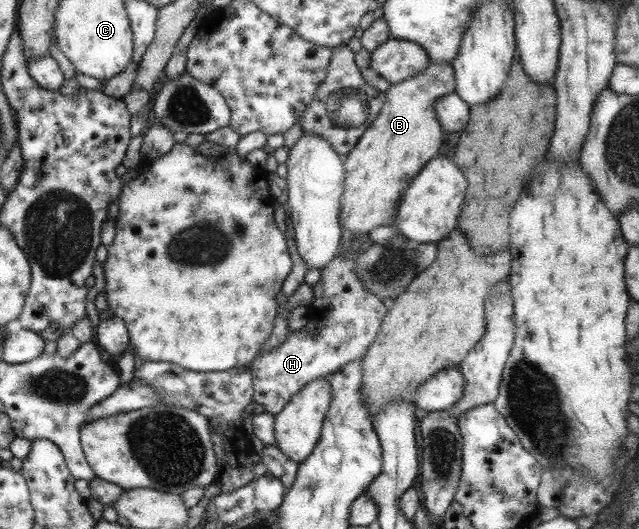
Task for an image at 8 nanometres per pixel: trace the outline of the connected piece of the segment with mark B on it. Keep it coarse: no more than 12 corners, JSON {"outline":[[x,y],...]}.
{"outline":[[452,65],[384,91],[343,159],[338,226],[395,222],[398,200],[442,144],[434,100]]}

